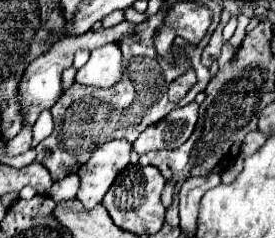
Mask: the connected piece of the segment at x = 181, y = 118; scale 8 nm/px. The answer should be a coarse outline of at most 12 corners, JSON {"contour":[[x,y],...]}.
{"contour":[[197,103],[173,109],[133,143],[139,155],[181,147],[193,133]]}

